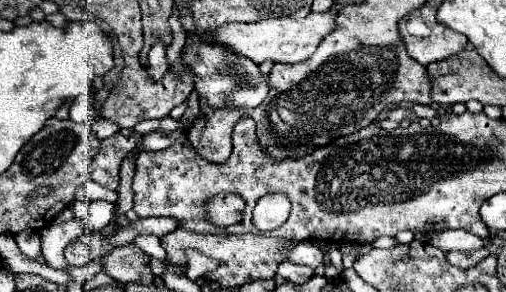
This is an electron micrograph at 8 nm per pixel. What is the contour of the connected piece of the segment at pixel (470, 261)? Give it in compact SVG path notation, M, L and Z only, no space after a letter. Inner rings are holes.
M480 248L480 250L472 250L472 252L448 252L446 258L448 258L450 264L454 264L458 268L467 269L476 266L488 254L490 254L488 248Z

